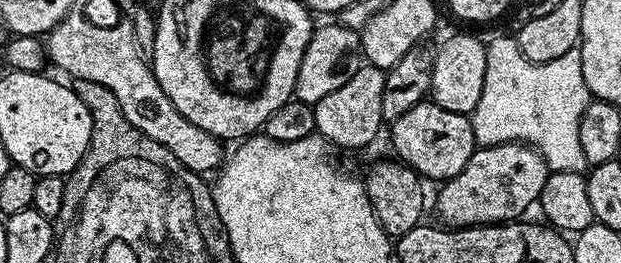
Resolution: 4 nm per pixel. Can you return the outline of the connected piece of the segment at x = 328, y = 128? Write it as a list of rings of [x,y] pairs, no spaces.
[[[363,66],[339,90],[327,94],[318,104],[313,105],[316,135],[328,140],[330,145],[341,148],[365,148],[383,127],[383,86],[385,72],[372,66]]]

